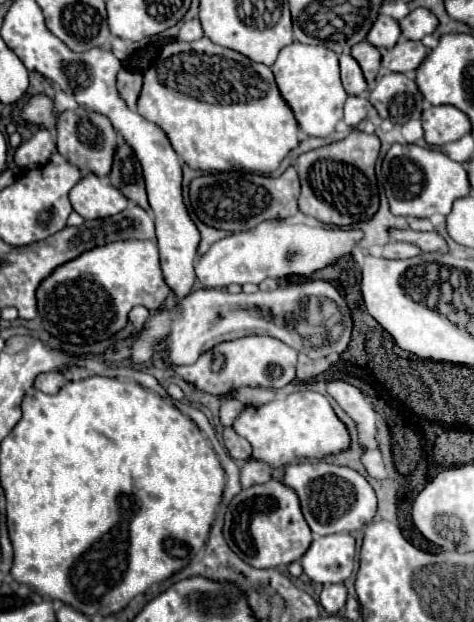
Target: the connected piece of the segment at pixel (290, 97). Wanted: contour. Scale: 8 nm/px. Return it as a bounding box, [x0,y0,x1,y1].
[272,41,346,145]

